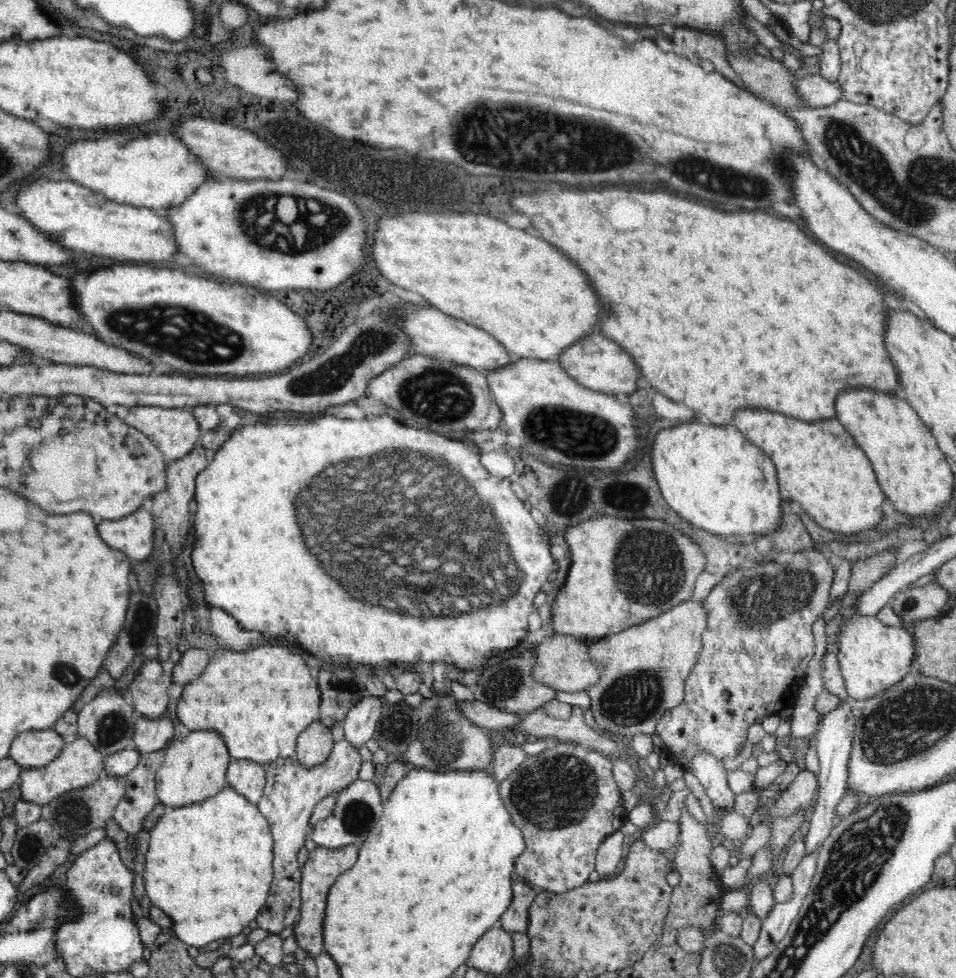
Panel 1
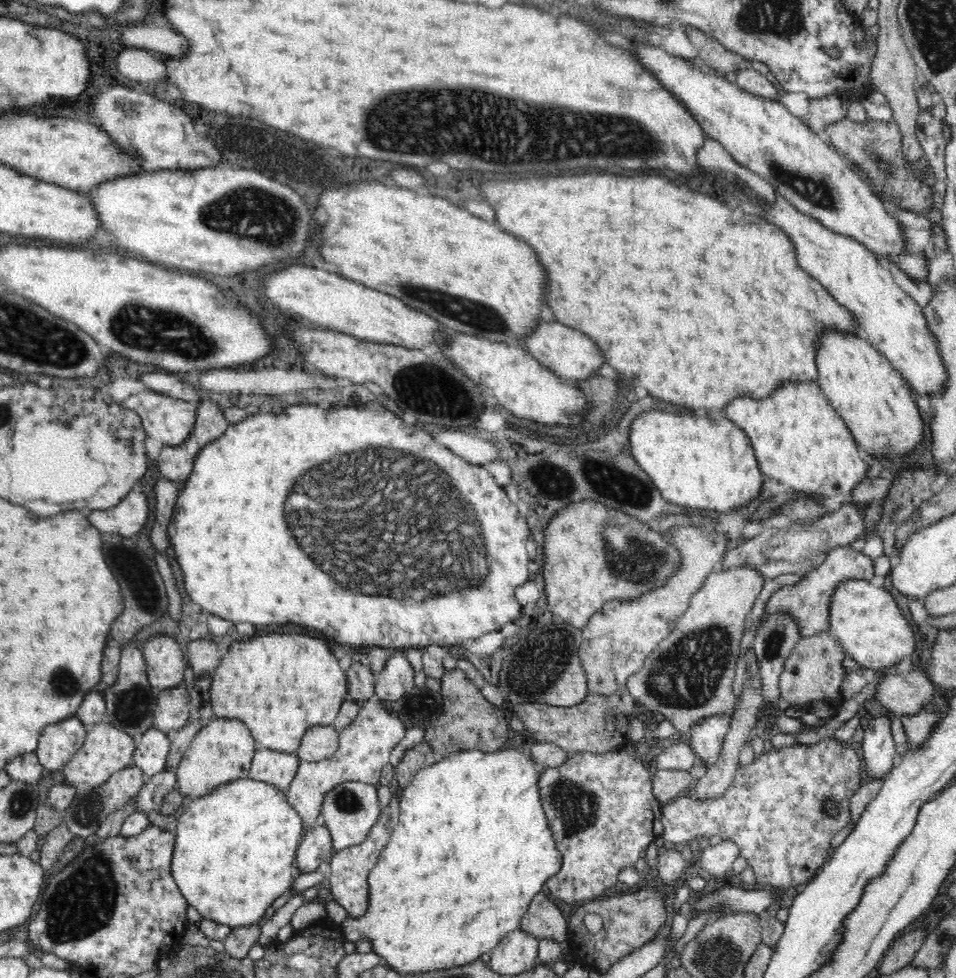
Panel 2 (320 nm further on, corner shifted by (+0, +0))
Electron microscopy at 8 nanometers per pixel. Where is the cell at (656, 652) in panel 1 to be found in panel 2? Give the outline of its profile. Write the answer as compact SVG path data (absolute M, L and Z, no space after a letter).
M752 566L719 568L706 580L692 596L688 610L676 618L671 634L646 656L644 666L628 678L626 689L639 708L664 715L682 734L708 715L733 715L737 701L732 682L746 618L765 580Z

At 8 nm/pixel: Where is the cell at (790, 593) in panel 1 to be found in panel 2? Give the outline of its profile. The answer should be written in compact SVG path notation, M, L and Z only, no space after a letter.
M850 545L837 546L834 550L827 551L824 563L804 574L799 583L785 585L774 592L765 607L761 622L772 613L788 613L796 619L801 638L825 632L831 629L829 623L830 600L832 600L832 594L838 588L838 584L842 584L844 580L869 581L874 577L874 562L870 557L862 551L852 549Z

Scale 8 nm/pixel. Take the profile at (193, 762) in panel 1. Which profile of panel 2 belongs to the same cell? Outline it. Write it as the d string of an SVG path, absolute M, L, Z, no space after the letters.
M216 718L203 726L190 742L175 769L176 788L184 796L201 797L223 784L248 778L256 748L254 737L242 720Z

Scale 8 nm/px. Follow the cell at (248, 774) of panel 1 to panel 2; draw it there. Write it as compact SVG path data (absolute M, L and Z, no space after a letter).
M256 748L248 777L270 783L278 791L286 793L298 770L297 753L284 753L265 748Z

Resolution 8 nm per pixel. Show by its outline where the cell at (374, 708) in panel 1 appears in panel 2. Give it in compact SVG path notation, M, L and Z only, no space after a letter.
M396 649L375 678L375 697L379 701L396 701L414 689L414 668L404 651Z

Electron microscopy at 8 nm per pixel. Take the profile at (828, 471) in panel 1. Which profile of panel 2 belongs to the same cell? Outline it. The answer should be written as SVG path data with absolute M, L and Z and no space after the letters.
M817 381L804 382L804 386L777 386L768 398L762 400L736 398L724 409L725 416L749 436L764 477L774 478L792 490L803 492L806 496L811 494L810 496L816 498L852 494L853 488L866 478L868 465L858 454L853 434L830 404Z

